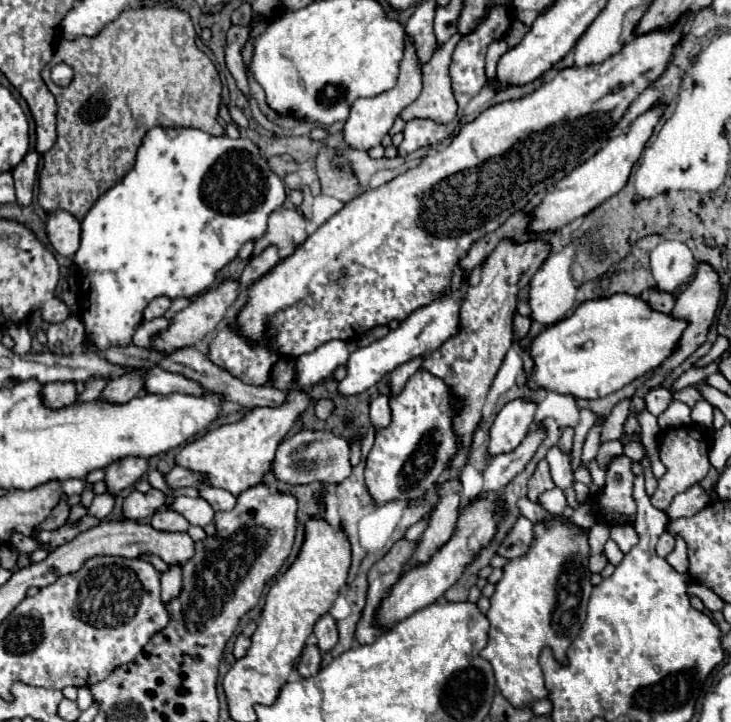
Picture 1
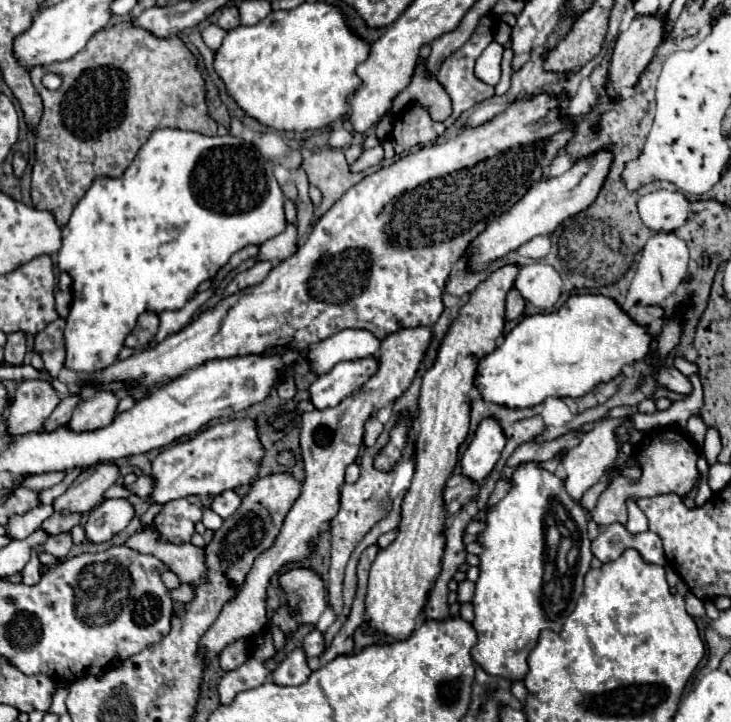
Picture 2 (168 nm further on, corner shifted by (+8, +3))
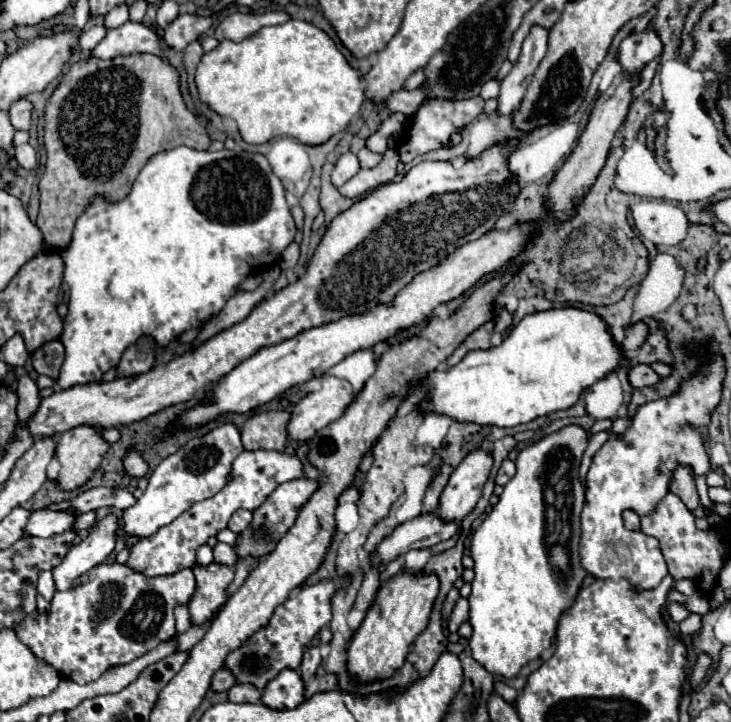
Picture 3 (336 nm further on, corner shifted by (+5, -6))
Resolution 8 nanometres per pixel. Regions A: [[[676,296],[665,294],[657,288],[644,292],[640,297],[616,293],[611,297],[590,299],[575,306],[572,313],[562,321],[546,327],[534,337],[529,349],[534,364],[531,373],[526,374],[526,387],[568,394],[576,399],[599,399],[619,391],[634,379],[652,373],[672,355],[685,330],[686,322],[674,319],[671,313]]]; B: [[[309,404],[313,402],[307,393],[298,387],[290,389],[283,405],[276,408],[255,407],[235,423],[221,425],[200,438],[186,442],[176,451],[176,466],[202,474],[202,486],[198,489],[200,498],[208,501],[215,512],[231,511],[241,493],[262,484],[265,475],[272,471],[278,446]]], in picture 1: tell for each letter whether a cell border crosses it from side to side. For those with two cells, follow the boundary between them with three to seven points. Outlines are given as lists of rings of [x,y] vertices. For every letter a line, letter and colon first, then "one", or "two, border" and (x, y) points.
A: two, border (642, 296), (645, 303), (651, 309), (669, 314)
B: two, border (202, 486), (215, 486), (218, 489), (228, 491), (236, 497)

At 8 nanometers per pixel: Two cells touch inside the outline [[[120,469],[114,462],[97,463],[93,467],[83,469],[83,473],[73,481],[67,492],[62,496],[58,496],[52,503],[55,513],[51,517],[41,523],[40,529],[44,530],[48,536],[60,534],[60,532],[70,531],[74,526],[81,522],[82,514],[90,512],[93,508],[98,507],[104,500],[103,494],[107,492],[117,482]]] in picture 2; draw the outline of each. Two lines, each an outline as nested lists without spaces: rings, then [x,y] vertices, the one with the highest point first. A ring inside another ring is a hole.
[[[114,462],[97,463],[83,469],[67,492],[52,503],[54,511],[85,514],[98,507],[104,500],[103,494],[117,482],[120,469]]]
[[[56,511],[51,517],[41,523],[40,529],[44,530],[48,536],[60,534],[60,532],[70,531],[81,522],[81,513],[70,513]]]

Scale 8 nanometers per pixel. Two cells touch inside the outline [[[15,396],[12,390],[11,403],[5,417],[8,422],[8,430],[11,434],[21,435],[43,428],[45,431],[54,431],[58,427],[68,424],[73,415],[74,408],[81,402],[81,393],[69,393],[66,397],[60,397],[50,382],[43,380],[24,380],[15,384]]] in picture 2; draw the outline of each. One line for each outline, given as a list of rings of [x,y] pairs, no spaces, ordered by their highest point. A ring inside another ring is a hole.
[[[24,380],[15,384],[5,417],[11,434],[21,435],[40,430],[61,399],[50,382]]]
[[[79,392],[69,393],[68,396],[62,397],[58,406],[53,409],[51,416],[46,420],[42,428],[45,431],[54,431],[58,427],[68,424],[69,420],[71,420],[71,415],[73,415],[74,408],[81,402],[81,399],[82,395]]]

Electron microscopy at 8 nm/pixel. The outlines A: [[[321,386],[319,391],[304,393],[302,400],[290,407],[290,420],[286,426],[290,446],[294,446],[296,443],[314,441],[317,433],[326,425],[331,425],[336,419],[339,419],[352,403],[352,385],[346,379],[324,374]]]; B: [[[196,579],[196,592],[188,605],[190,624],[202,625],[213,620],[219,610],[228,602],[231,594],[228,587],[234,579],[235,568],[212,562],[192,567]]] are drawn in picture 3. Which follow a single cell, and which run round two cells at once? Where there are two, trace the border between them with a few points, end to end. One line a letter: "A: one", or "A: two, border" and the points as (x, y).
A: one
B: one

